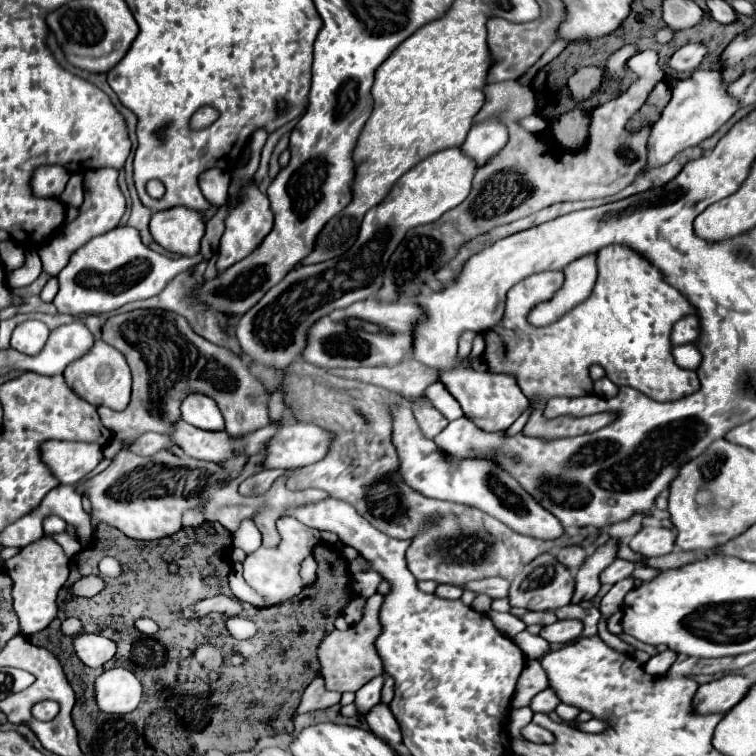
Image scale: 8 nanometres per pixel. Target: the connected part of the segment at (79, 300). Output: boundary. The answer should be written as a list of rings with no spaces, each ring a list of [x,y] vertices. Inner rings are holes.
[[[221,206],[217,218],[206,223],[205,234],[201,240],[201,247],[197,256],[183,256],[183,258],[167,258],[159,252],[153,252],[141,242],[141,236],[131,226],[117,226],[97,238],[91,238],[83,244],[77,252],[71,254],[69,264],[57,274],[59,292],[53,300],[57,312],[61,314],[99,314],[111,312],[121,308],[127,302],[151,298],[159,294],[181,270],[187,270],[201,260],[209,260],[218,248],[220,238],[225,230],[225,206]],[[119,270],[121,272],[115,272]]]

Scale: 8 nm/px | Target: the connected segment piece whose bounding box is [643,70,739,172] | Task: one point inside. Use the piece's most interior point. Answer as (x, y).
(700, 106)

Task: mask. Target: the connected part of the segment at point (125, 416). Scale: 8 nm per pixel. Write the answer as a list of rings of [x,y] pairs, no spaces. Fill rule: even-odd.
[[[135,310],[111,316],[101,328],[101,340],[123,352],[133,370],[133,396],[123,412],[99,408],[101,422],[115,438],[133,440],[145,432],[159,432],[171,438],[175,422],[181,420],[179,406],[189,392],[209,394],[223,412],[225,422],[267,424],[271,392],[251,374],[235,352],[199,336],[187,318],[167,310]]]

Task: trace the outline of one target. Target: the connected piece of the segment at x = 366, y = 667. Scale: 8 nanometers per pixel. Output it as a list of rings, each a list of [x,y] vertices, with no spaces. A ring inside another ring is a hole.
[[[379,592],[373,594],[373,596],[369,596],[365,600],[363,618],[357,624],[349,626],[347,632],[333,630],[321,642],[321,646],[319,646],[319,662],[321,662],[321,676],[325,678],[327,690],[335,690],[335,692],[357,692],[371,678],[383,674],[381,660],[377,658],[375,646],[373,646],[377,634],[381,632],[381,624],[379,624],[379,618],[377,618],[377,610],[379,610],[379,604],[381,602],[383,602],[383,596]]]

